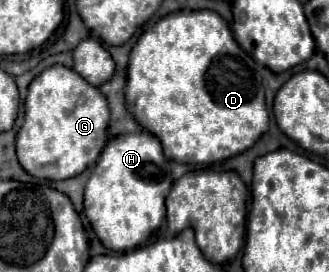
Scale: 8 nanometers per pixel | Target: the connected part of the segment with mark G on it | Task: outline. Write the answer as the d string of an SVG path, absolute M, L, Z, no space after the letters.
M52 65L28 89L24 125L16 135L16 155L26 173L38 179L64 181L92 165L106 145L110 109L100 89L86 83L74 69Z

